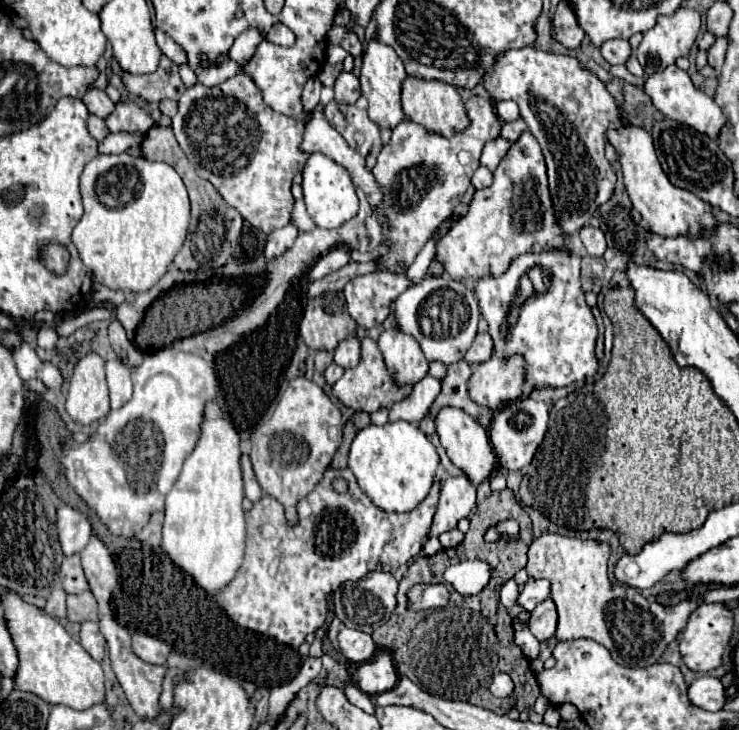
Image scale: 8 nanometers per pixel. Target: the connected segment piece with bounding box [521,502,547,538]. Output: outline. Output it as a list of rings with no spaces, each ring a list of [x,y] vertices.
[[[522,502],[521,505],[523,509],[526,510],[530,516],[530,519],[532,521],[532,526],[533,526],[532,529],[533,529],[534,537],[538,538],[545,530],[543,525],[544,525],[544,521],[546,521],[547,519],[538,510],[532,509],[531,507],[526,507]]]

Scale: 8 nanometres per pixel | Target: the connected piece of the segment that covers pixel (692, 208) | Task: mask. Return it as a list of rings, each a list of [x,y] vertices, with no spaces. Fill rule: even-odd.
[[[622,123],[618,129],[608,129],[606,135],[608,135],[608,143],[618,153],[618,161],[620,161],[622,175],[624,175],[624,187],[630,195],[630,201],[640,211],[640,215],[648,223],[650,231],[654,231],[662,237],[674,237],[678,233],[696,237],[696,233],[700,229],[706,229],[706,227],[716,229],[720,225],[720,221],[714,217],[710,205],[706,205],[694,193],[670,183],[670,179],[662,171],[662,165],[656,157],[652,135],[646,129],[636,127],[632,123]]]

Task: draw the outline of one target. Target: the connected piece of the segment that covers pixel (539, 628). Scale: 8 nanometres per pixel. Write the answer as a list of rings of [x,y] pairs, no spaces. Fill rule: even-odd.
[[[552,599],[542,601],[534,611],[532,611],[532,619],[530,619],[530,631],[538,641],[550,639],[556,633],[556,605]]]

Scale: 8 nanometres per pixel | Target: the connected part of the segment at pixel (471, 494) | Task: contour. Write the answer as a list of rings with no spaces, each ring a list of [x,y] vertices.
[[[448,475],[442,481],[438,511],[434,515],[429,537],[439,537],[440,533],[450,531],[462,517],[470,515],[470,509],[476,505],[476,487],[466,475],[452,477]]]

